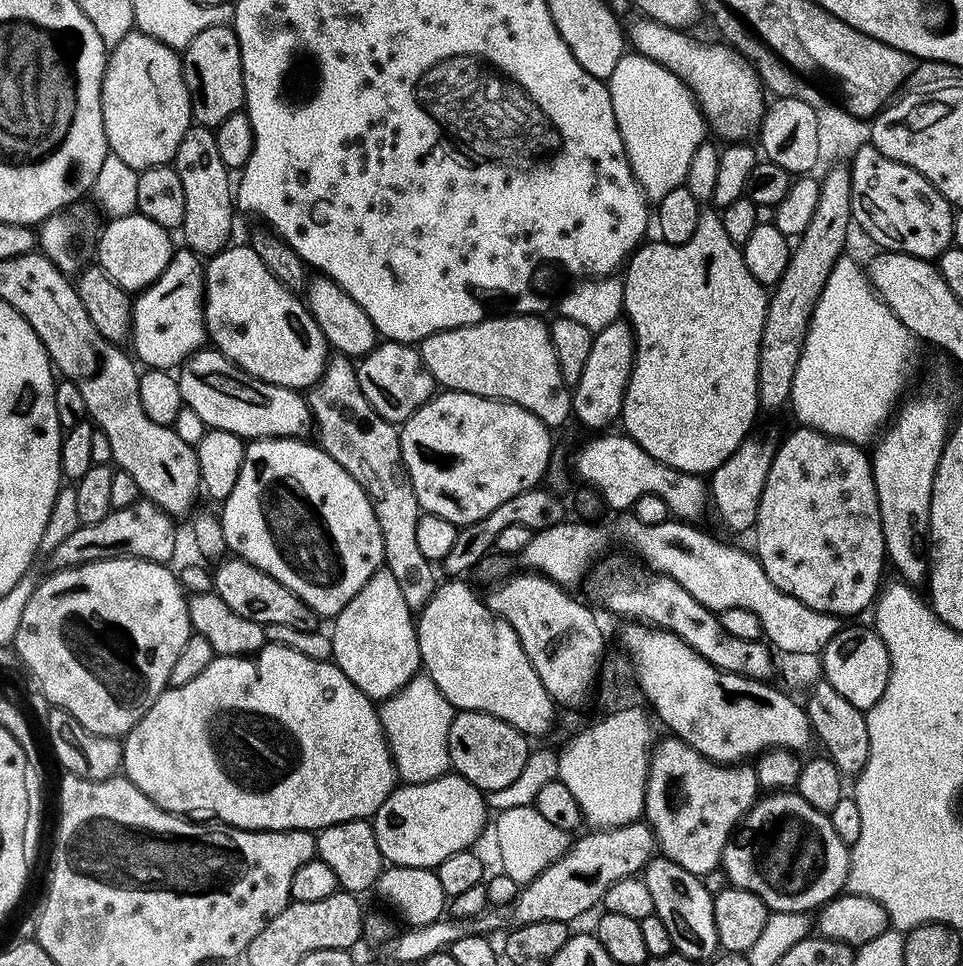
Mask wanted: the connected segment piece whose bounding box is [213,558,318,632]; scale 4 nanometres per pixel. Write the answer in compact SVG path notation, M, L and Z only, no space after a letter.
M224 558L215 565L213 573L213 591L234 610L234 614L242 614L250 622L273 624L274 626L294 626L294 630L317 631L318 617L302 598L298 598L282 582L270 578L258 566L239 558Z

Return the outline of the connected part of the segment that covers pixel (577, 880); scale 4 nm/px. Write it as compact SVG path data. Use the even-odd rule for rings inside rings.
M644 822L586 832L577 844L575 841L563 856L542 870L542 874L519 889L519 895L510 904L513 925L547 920L573 922L583 912L590 911L595 904L597 907L603 901L606 890L614 886L614 882L643 873L658 848L651 828Z

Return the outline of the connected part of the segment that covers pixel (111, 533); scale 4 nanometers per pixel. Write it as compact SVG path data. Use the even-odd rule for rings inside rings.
M141 498L128 508L118 508L108 512L106 518L102 518L102 522L81 524L78 530L74 530L74 534L70 534L70 538L62 538L62 542L58 542L58 546L51 549L50 556L52 556L53 564L51 567L56 570L72 568L78 567L80 564L96 563L99 560L118 559L120 557L144 559L152 563L167 565L171 556L176 552L176 528L172 524L175 524L173 517L162 511L151 500Z

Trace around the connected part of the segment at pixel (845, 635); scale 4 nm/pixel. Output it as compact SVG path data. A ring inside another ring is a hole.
M841 627L824 648L822 659L824 659L823 679L828 681L831 688L838 690L838 694L846 698L850 706L867 710L873 708L878 698L882 698L890 678L890 654L886 650L886 642L882 642L880 635L871 627Z

